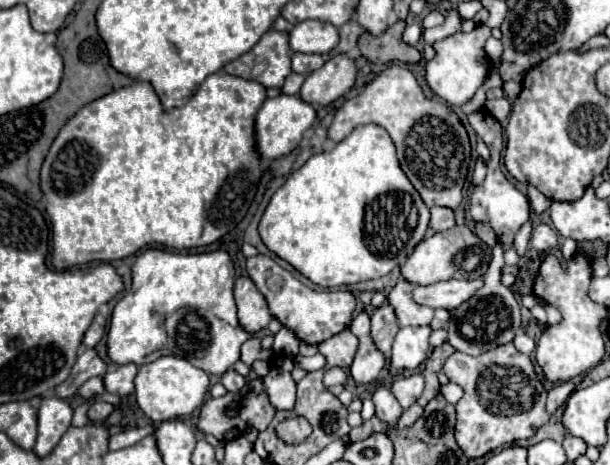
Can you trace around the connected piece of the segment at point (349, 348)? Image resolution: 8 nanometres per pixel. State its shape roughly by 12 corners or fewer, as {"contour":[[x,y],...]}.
{"contour":[[349,328],[317,348],[327,362],[349,366],[357,338]]}

